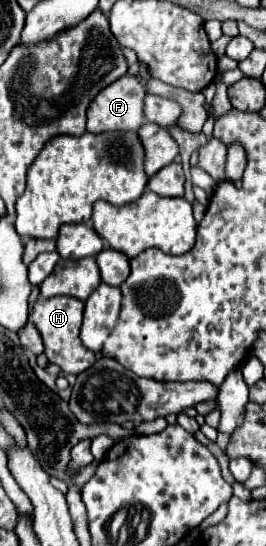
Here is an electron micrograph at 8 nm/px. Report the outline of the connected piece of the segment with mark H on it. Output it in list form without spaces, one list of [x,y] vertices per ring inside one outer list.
[[[72,296],[38,298],[32,306],[30,322],[36,326],[36,330],[40,332],[42,340],[44,340],[44,354],[48,356],[48,360],[52,364],[60,366],[62,372],[66,372],[66,374],[80,374],[80,372],[88,370],[96,360],[94,352],[84,348],[80,342],[80,336],[78,336],[80,324],[82,324],[82,310],[84,310],[84,302],[80,302]]]

